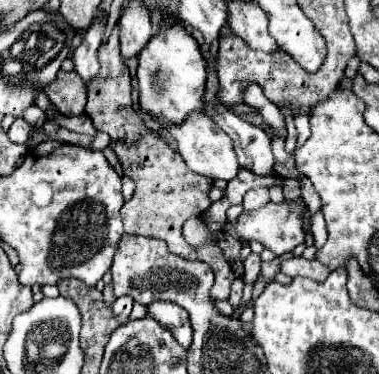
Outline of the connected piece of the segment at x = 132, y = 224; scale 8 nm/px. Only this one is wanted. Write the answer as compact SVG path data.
M116 30L100 46L98 60L100 60L100 72L96 74L92 82L88 82L88 104L84 112L86 116L90 116L98 132L106 132L110 136L110 148L116 152L122 164L124 176L136 182L134 196L122 206L124 230L130 234L140 234L148 238L162 238L168 244L168 250L172 254L178 254L186 260L206 262L216 274L216 282L212 286L212 298L226 300L230 294L232 278L236 276L230 264L226 262L222 250L216 244L208 244L196 250L188 246L182 236L182 224L192 216L200 216L210 206L208 192L212 188L212 180L200 174L192 174L192 170L184 166L184 160L180 158L180 154L176 154L160 136L150 132L144 126L140 114L134 112L132 98L130 98L130 90L132 90L130 74L120 54L120 40L118 40Z

